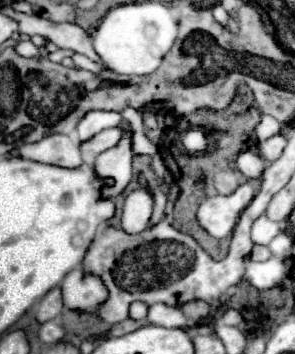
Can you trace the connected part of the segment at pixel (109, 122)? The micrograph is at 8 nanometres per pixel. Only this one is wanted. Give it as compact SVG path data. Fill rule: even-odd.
M92 110L88 112L80 124L78 124L78 138L88 140L96 132L108 128L108 126L118 126L122 122L122 114L114 110Z

